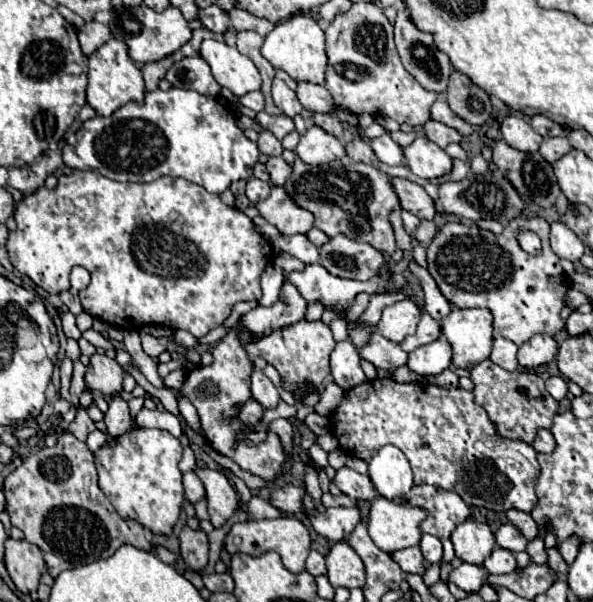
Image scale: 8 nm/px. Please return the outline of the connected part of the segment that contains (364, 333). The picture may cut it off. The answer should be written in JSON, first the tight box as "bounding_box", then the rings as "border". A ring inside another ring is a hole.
{"bounding_box":[346,321,374,349],"border":[[[346,321],[348,325],[348,335],[350,335],[350,341],[360,349],[360,347],[366,347],[370,343],[370,337],[374,333],[374,327],[370,323],[360,323],[356,325],[356,321]]]}

